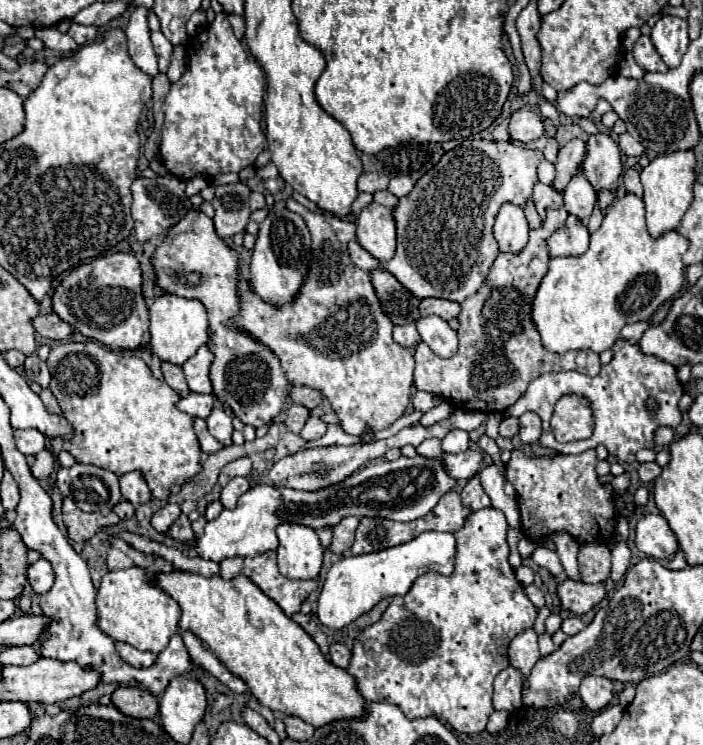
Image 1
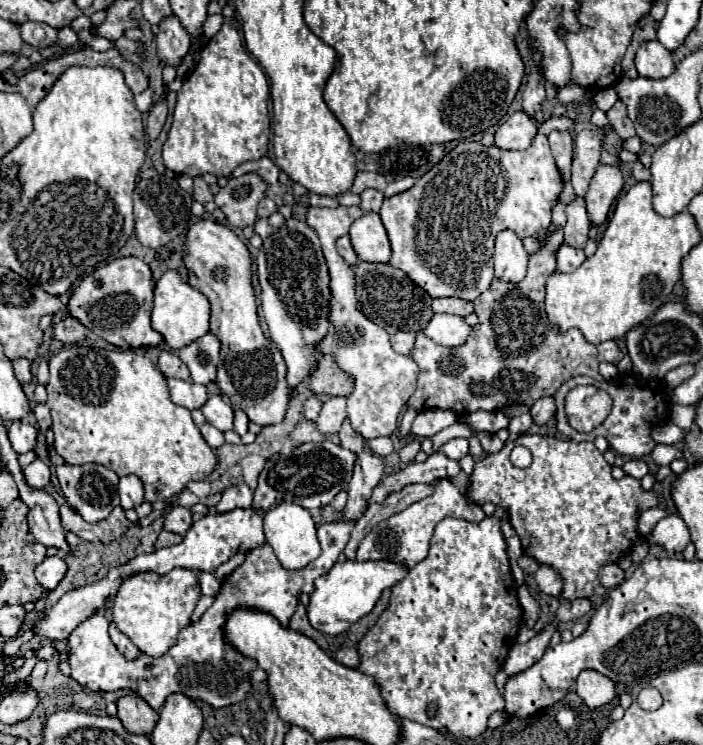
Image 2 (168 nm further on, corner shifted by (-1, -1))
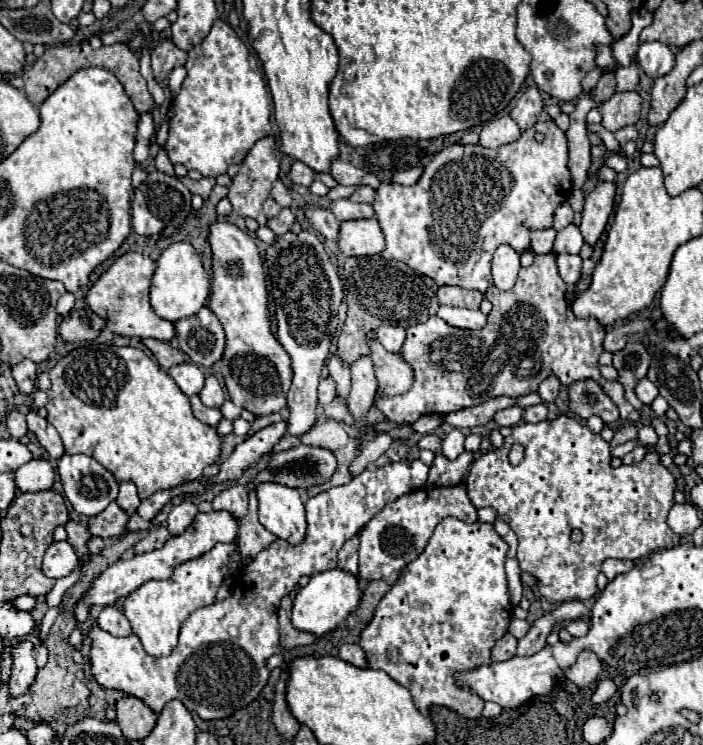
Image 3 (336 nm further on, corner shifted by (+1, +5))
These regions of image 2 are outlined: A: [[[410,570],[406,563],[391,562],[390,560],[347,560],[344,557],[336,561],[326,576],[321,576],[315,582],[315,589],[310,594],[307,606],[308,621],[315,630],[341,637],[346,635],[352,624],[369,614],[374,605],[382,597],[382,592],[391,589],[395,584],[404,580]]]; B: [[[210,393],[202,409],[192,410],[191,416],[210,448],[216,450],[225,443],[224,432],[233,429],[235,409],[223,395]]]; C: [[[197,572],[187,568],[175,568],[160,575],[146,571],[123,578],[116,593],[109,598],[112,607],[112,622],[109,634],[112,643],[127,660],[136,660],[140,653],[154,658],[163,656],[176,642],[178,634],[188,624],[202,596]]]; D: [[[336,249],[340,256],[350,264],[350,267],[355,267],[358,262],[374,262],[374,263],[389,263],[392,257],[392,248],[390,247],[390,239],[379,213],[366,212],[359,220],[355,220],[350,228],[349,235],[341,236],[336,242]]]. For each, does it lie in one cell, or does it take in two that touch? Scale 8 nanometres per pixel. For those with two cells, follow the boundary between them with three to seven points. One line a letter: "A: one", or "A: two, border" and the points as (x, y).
A: one
B: two, border (201, 409), (200, 411), (204, 418), (223, 433)
C: two, border (111, 623), (127, 637), (140, 652)
D: two, border (349, 235), (353, 250), (361, 260)

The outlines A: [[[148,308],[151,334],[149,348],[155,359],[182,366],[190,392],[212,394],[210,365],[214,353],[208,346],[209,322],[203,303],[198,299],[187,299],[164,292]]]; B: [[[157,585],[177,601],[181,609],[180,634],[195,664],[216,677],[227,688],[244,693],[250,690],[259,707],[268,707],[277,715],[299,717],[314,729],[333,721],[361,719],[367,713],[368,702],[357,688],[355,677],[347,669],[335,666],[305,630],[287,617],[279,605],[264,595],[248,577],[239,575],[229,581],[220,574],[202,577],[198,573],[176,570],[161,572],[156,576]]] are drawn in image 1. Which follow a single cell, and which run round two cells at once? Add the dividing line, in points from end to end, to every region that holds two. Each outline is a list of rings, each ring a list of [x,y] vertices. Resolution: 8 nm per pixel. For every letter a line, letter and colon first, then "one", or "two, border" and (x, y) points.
A: two, border (207, 344), (204, 343), (181, 365)
B: two, border (181, 631), (190, 630), (244, 682), (248, 689)

